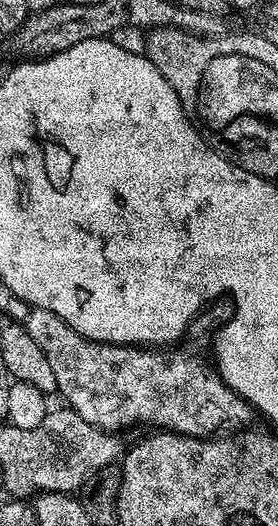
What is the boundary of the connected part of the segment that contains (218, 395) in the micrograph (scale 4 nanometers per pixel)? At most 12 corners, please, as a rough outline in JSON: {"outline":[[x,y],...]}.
{"outline":[[235,291],[185,341],[98,343],[26,313],[66,406],[101,430],[211,437],[252,426],[216,370]]}

